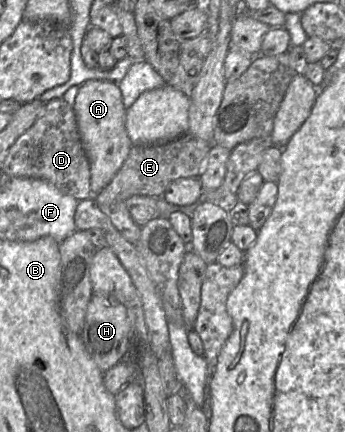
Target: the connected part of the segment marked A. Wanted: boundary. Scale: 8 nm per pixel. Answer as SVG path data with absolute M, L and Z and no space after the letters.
M87 80L78 90L72 106L82 146L90 164L90 189L97 194L113 179L133 146L125 127L126 109L119 86L107 80Z

